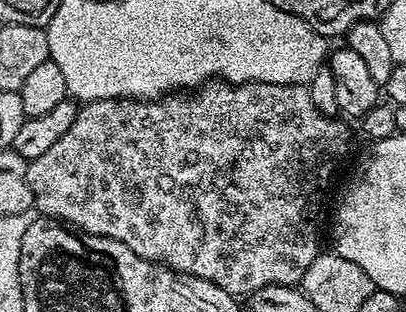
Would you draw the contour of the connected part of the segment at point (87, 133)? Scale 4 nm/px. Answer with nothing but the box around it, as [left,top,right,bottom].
[27,79,347,295]

